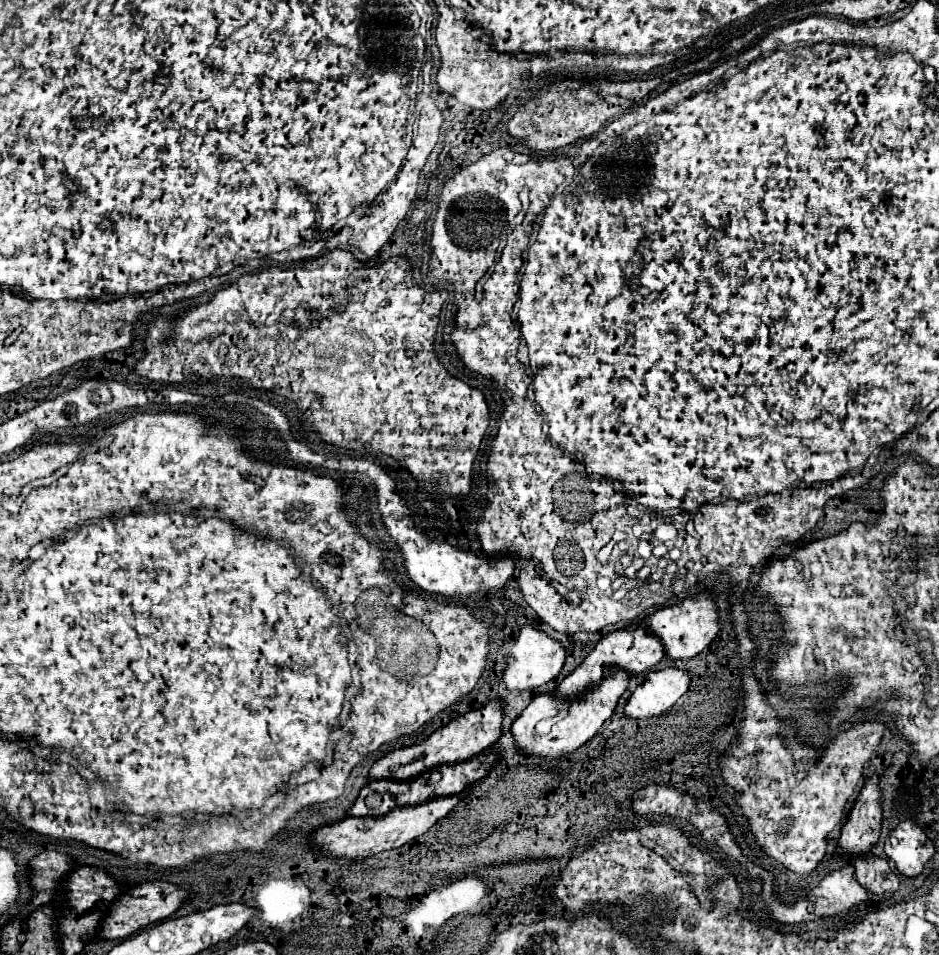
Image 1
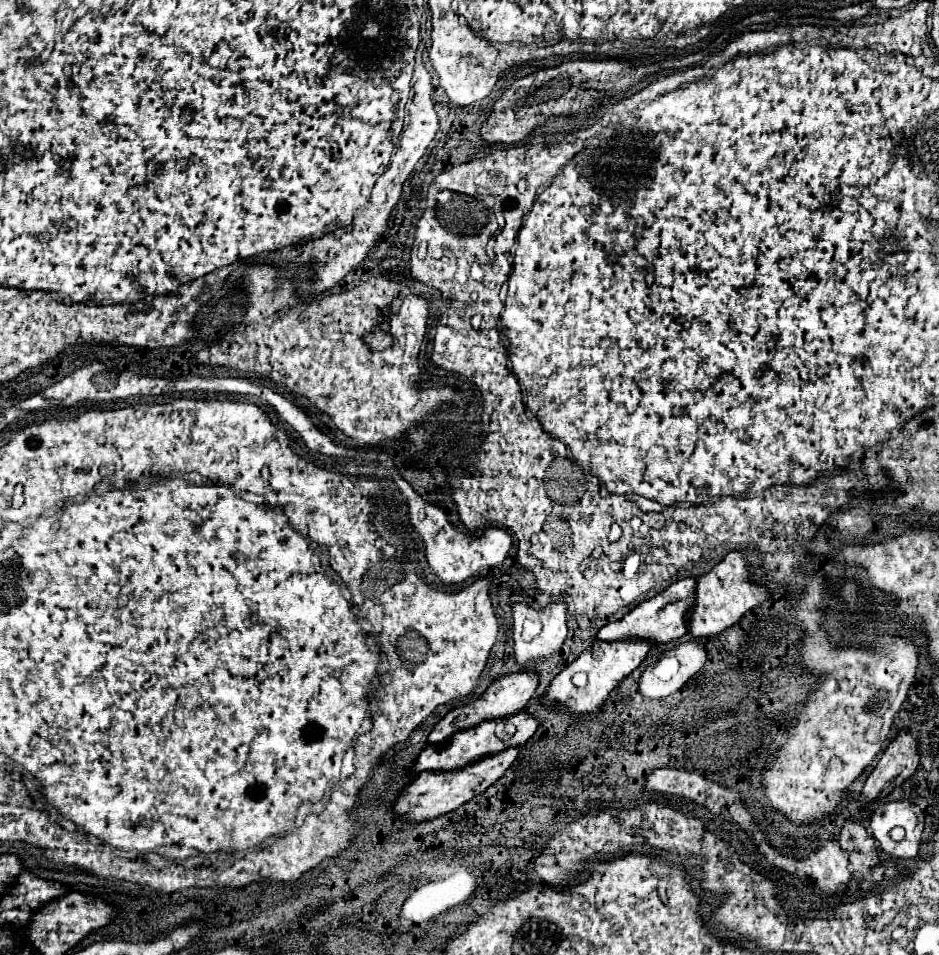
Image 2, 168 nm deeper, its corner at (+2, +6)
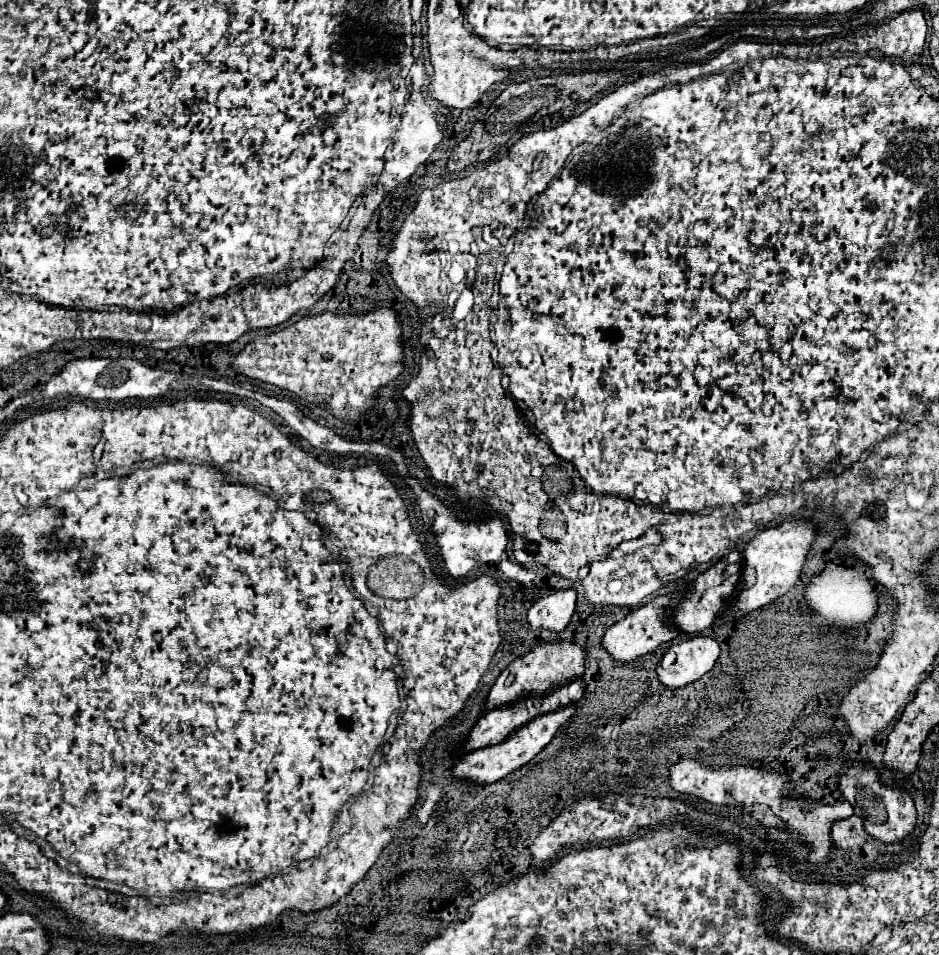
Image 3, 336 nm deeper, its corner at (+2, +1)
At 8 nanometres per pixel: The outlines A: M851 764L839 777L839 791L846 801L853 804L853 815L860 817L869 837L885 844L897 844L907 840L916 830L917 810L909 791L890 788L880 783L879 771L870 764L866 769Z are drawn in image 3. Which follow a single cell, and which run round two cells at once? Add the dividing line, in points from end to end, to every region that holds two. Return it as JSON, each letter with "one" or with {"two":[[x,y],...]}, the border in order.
{"A":"one"}

